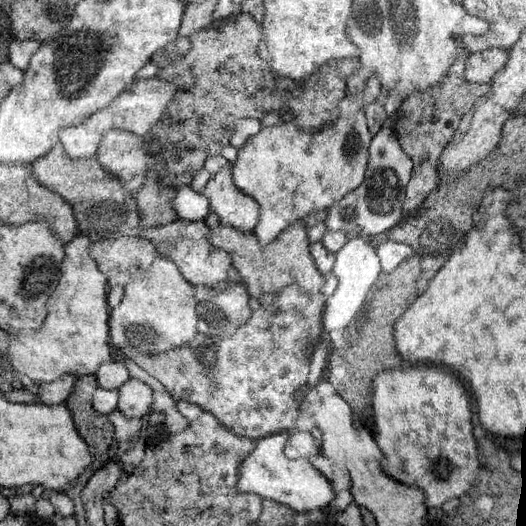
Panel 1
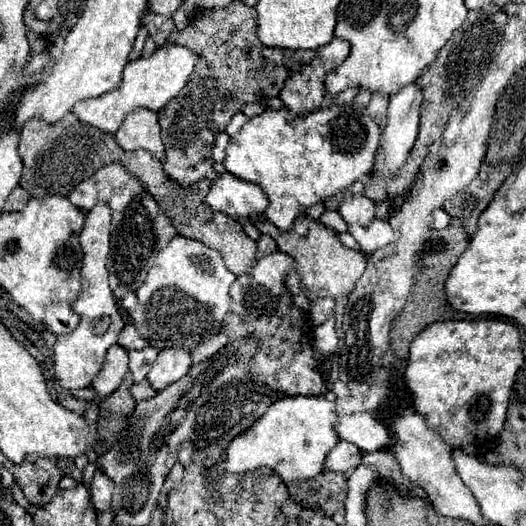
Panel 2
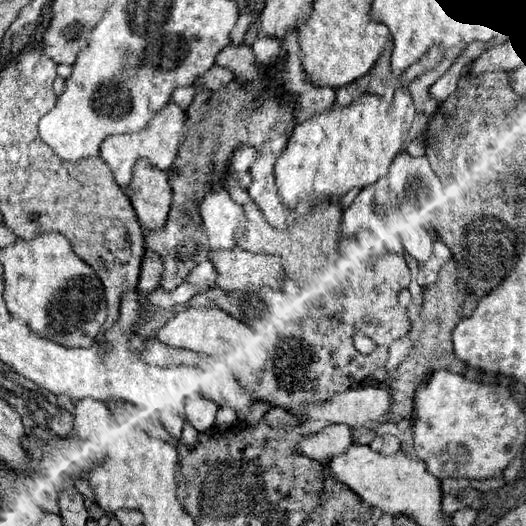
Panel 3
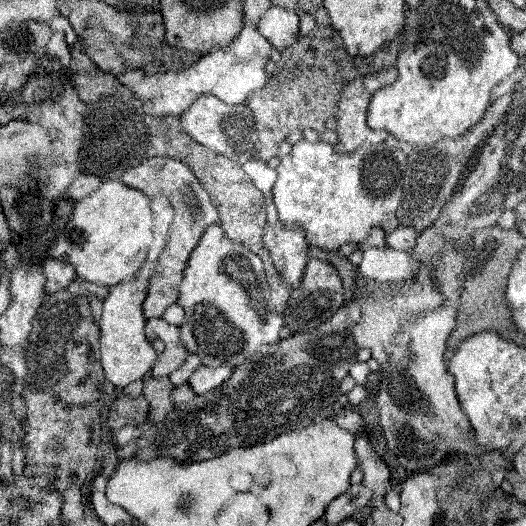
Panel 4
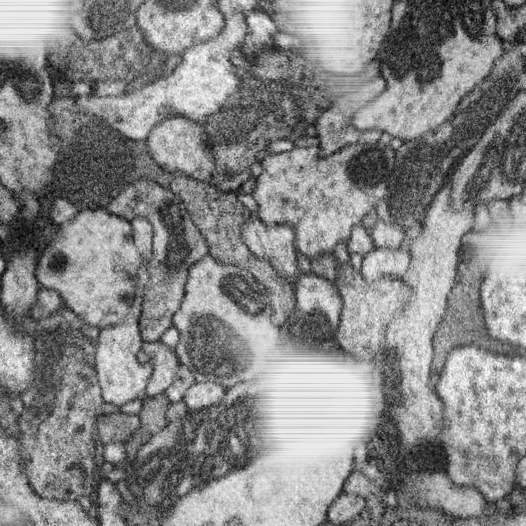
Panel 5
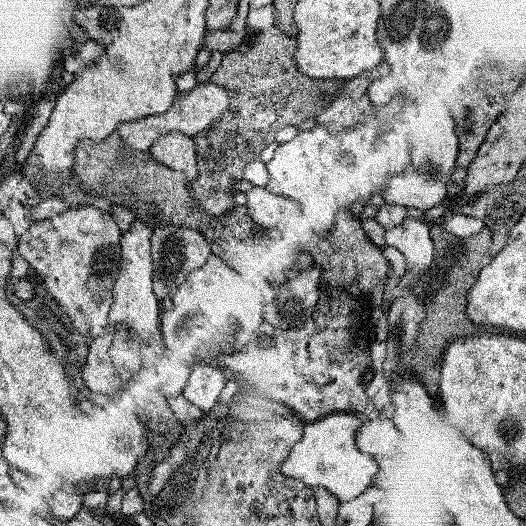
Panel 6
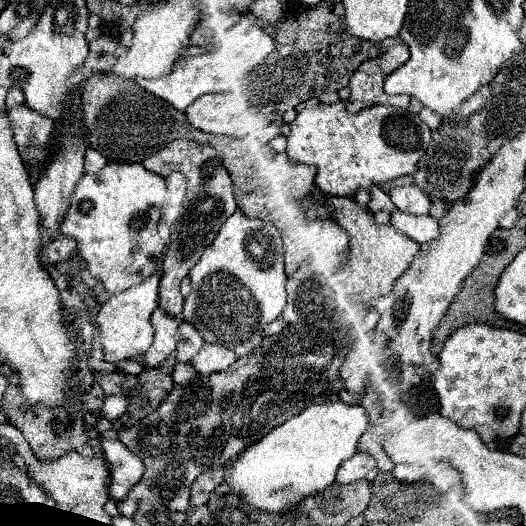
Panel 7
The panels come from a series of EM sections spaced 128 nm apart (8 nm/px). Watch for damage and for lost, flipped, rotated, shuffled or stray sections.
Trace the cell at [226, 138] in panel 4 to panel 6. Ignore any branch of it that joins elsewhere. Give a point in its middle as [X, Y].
[175, 150]

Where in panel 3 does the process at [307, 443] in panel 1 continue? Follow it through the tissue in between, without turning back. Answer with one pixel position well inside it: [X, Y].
[336, 440]

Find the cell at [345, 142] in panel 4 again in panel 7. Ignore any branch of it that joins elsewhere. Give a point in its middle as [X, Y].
[367, 85]

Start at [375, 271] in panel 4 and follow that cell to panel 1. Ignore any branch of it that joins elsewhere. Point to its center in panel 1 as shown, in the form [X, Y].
[359, 269]

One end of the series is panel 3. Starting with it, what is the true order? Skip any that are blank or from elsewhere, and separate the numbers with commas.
3, 1, 6, 2, 7, 5, 4

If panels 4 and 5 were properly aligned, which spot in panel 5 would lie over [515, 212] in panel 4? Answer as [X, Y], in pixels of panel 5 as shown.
[495, 206]

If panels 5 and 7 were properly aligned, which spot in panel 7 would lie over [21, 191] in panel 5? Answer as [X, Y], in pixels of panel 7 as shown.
[56, 137]

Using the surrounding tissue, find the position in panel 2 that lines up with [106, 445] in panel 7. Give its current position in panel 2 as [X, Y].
[85, 467]

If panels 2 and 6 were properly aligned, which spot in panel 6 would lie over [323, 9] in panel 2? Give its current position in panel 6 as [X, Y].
[366, 31]

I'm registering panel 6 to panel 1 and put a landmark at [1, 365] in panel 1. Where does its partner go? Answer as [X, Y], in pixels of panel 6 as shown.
[63, 376]

